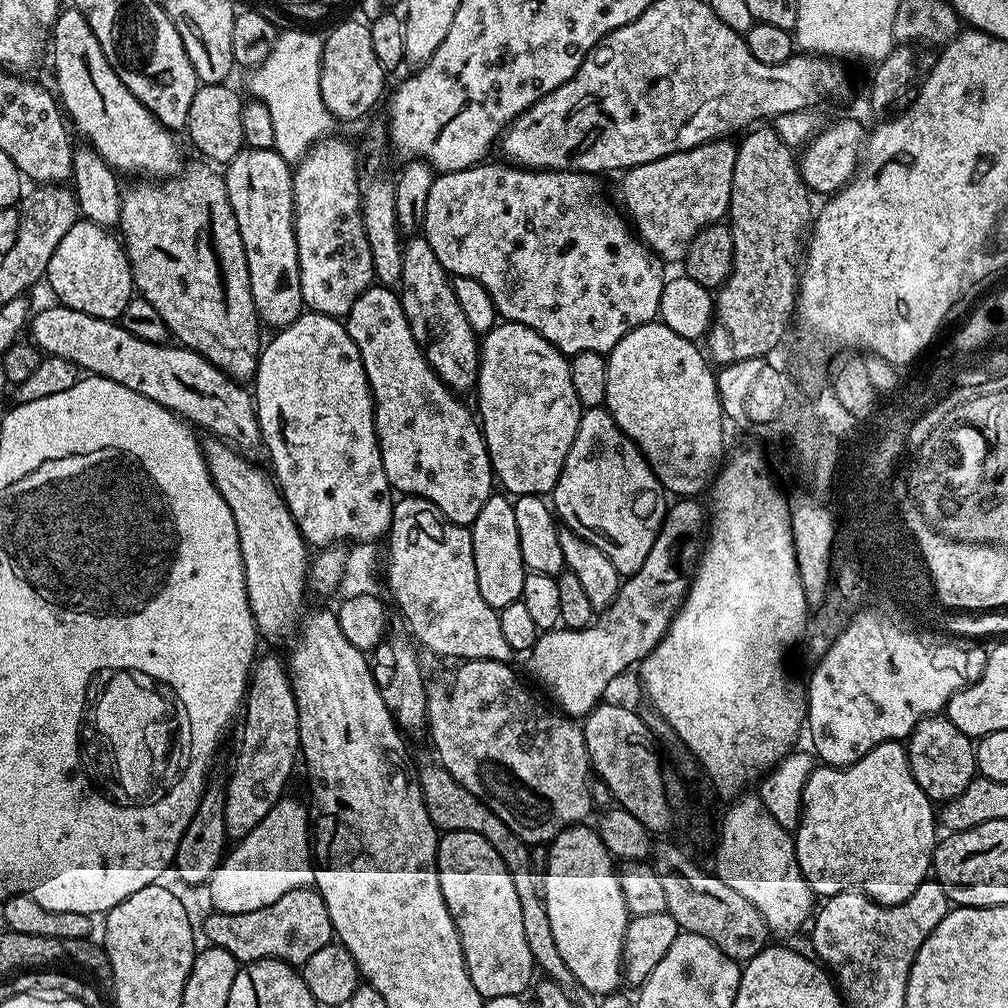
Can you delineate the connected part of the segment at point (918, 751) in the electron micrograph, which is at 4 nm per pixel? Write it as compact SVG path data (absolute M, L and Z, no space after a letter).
M937 714L920 720L912 735L907 737L906 747L910 770L918 786L922 786L933 802L953 800L978 775L973 737L962 734L962 730L958 730L958 726L954 726L947 715Z

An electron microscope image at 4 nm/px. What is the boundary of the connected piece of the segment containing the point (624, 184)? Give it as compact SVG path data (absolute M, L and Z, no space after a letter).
M721 138L699 144L685 152L675 152L654 162L634 166L619 177L619 207L636 235L661 261L683 261L696 235L706 226L727 217L737 150L737 145L732 142Z

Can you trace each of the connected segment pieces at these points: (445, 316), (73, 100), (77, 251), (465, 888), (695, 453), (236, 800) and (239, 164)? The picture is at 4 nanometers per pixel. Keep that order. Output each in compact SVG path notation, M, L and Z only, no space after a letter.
M420 234L409 240L412 241L403 245L404 261L398 283L400 305L429 366L453 392L464 394L467 388L475 389L476 375L480 373L478 333L466 322L466 314L462 314L462 306L458 306L452 289L450 273L438 262L438 254L434 254L430 242Z
M68 6L61 11L56 17L56 21L52 23L50 29L50 56L52 52L52 64L56 67L56 88L54 87L55 95L58 97L58 103L67 119L70 121L71 127L76 128L85 136L87 143L106 163L117 173L133 172L133 177L136 178L167 178L177 175L181 171L182 163L180 164L180 148L176 145L176 140L171 131L162 126L162 122L158 122L158 118L154 118L154 114L150 114L150 110L146 110L146 106L142 106L142 102L138 102L138 98L134 98L134 94L130 94L130 90L122 82L122 78L118 78L118 74L110 66L110 62L106 58L106 54L102 54L102 46L98 46L98 38L94 38L94 34L90 30L90 22L86 22L86 18L75 6Z
M83 218L66 230L62 242L58 242L49 258L46 284L52 287L63 307L103 320L119 321L126 310L126 302L134 295L132 267L117 233Z
M446 832L439 837L436 845L436 869L442 886L442 898L450 910L452 921L458 930L462 954L468 967L470 982L474 982L474 990L478 990L480 996L489 1000L503 996L523 997L533 983L534 963L530 947L526 944L517 891L503 860L495 852L490 842L478 834Z
M653 322L630 329L627 334L612 347L611 352L607 353L606 359L608 369L606 370L606 398L604 399L603 407L608 409L608 412L614 418L614 422L617 426L637 444L642 455L648 459L648 464L654 470L656 477L660 479L660 484L664 487L665 493L672 495L673 492L673 497L676 498L699 497L699 492L702 491L703 488L705 491L705 489L711 485L726 456L726 451L724 452L724 424L726 425L724 407L720 405L720 395L716 389L716 372L710 363L709 357L702 351L701 345L682 338L682 334L674 334L674 330L670 330L670 326Z
M261 655L255 661L250 673L246 699L242 705L244 729L240 732L240 749L236 752L236 761L232 764L232 773L226 776L224 790L224 817L228 827L228 835L232 838L243 838L262 822L262 818L273 815L276 803L292 776L292 767L301 755L300 751L300 715L292 689L292 677L288 675L288 666L283 659L276 656Z
M247 146L241 148L240 153L233 160L228 161L226 171L223 173L226 190L230 194L230 206L234 210L234 218L238 218L238 234L242 234L242 242L246 250L246 266L250 270L250 294L254 298L256 315L260 317L261 325L268 327L269 324L272 330L290 326L306 308L302 298L300 263L296 245L292 173L293 169L289 161L281 158L275 148Z

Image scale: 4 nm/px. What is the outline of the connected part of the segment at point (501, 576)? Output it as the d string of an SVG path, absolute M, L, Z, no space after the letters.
M494 494L478 510L478 518L470 526L474 570L478 574L478 590L494 609L510 606L522 594L526 569L522 562L522 546L518 546L518 522L514 519L514 503L507 495Z

